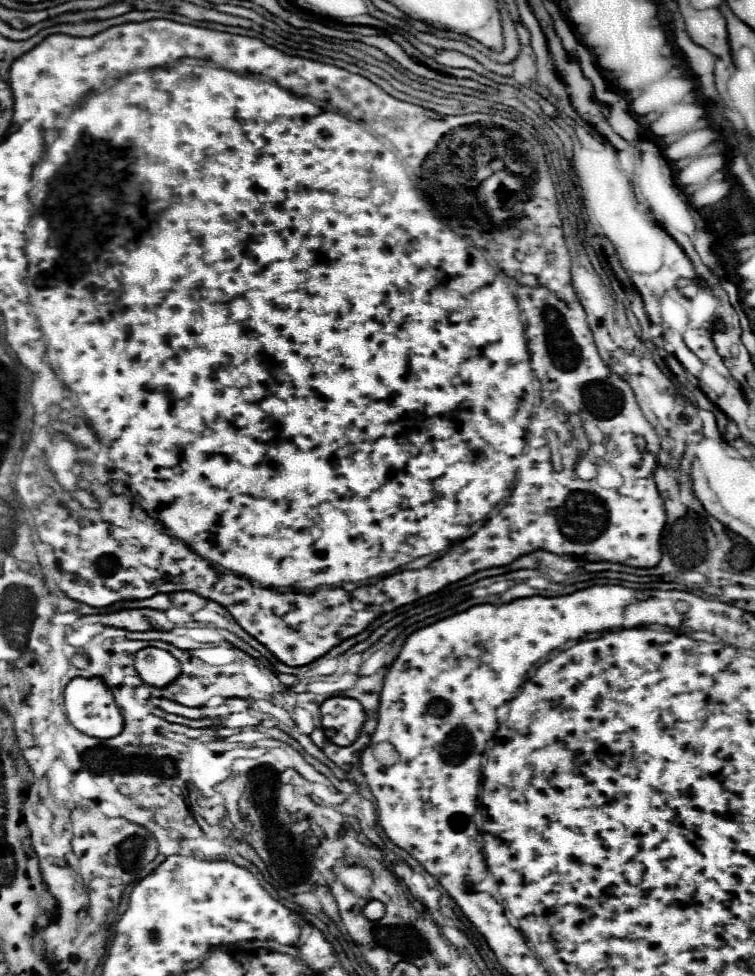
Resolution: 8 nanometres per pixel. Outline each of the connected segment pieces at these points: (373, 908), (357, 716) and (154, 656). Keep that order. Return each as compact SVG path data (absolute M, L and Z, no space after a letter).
M371 900L371 902L365 904L365 908L363 908L361 912L363 912L363 916L365 916L367 920L379 920L379 918L383 918L383 914L385 914L385 904L379 902L379 900Z
M333 696L321 704L321 718L325 736L339 746L347 746L359 736L365 712L357 700Z
M159 648L139 650L135 654L135 670L145 684L157 686L157 688L167 686L181 672L175 656L171 656L167 650L159 650Z

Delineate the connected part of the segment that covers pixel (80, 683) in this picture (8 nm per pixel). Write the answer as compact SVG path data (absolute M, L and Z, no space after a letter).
M73 678L65 688L65 708L71 724L87 736L113 738L123 730L123 716L101 678Z

